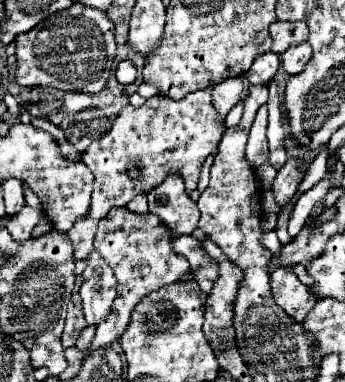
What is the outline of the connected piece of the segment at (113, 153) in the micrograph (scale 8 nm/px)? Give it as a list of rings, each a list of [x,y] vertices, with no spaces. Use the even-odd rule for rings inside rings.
[[[210,85],[204,91],[188,93],[180,101],[174,101],[164,95],[156,95],[150,97],[140,107],[126,105],[116,117],[112,129],[102,139],[90,143],[90,147],[82,155],[82,161],[96,177],[92,203],[88,213],[84,217],[78,217],[76,225],[66,233],[74,245],[76,259],[86,259],[94,251],[98,221],[104,219],[112,207],[126,207],[130,199],[134,199],[140,193],[144,195],[150,193],[168,175],[172,173],[180,175],[184,179],[188,195],[196,191],[200,167],[208,155],[216,153],[218,141],[222,139],[224,133],[224,125],[212,105],[212,89],[214,85]],[[130,161],[142,161],[144,169],[140,181],[132,181],[128,177],[126,165]]]

